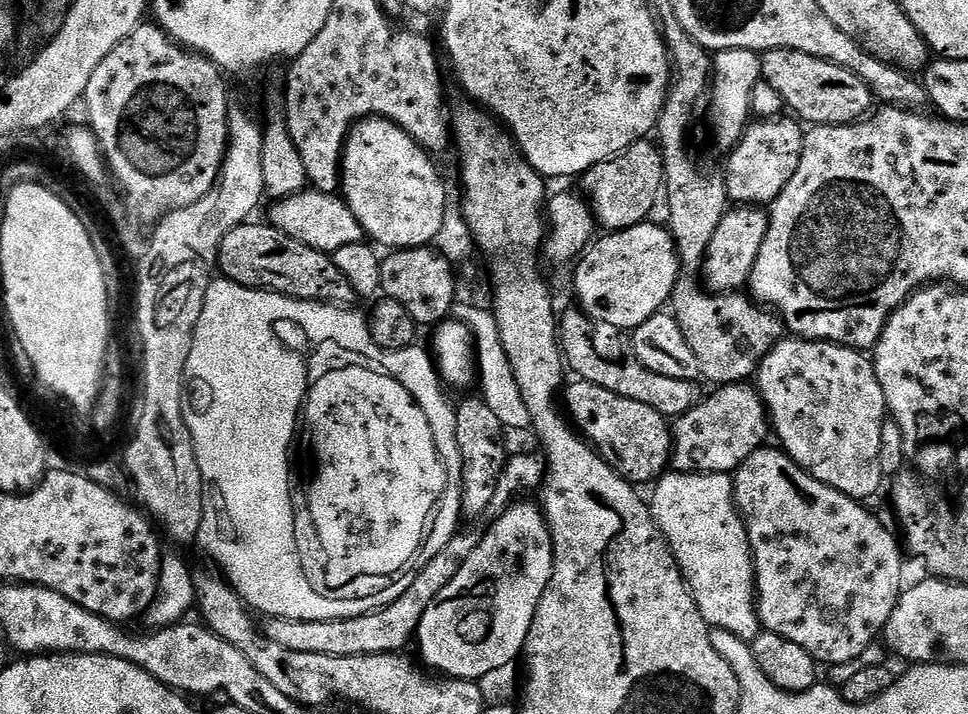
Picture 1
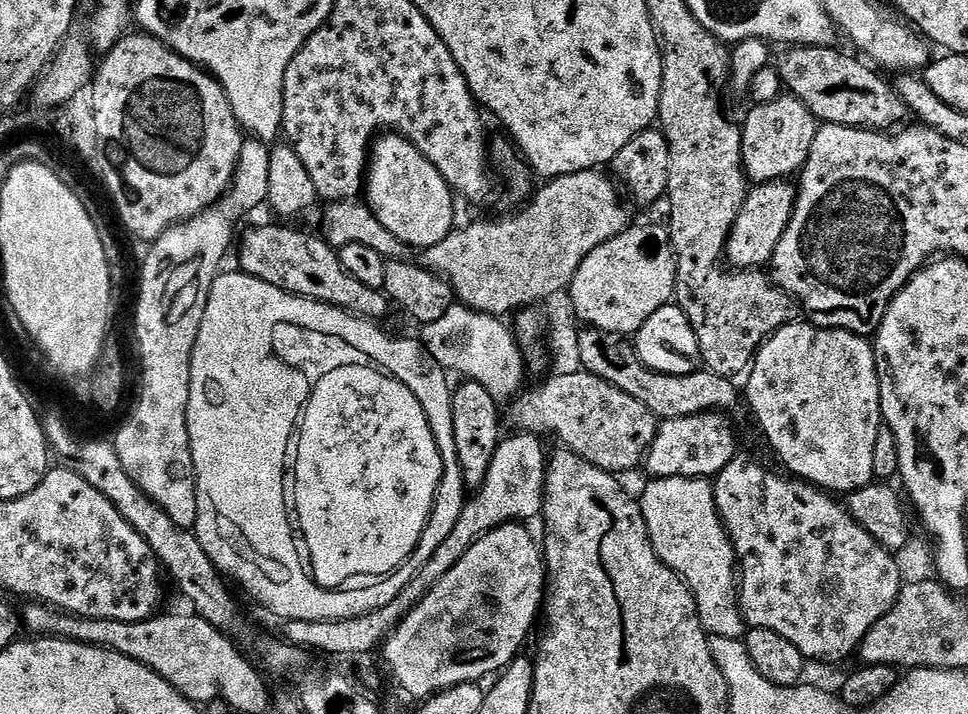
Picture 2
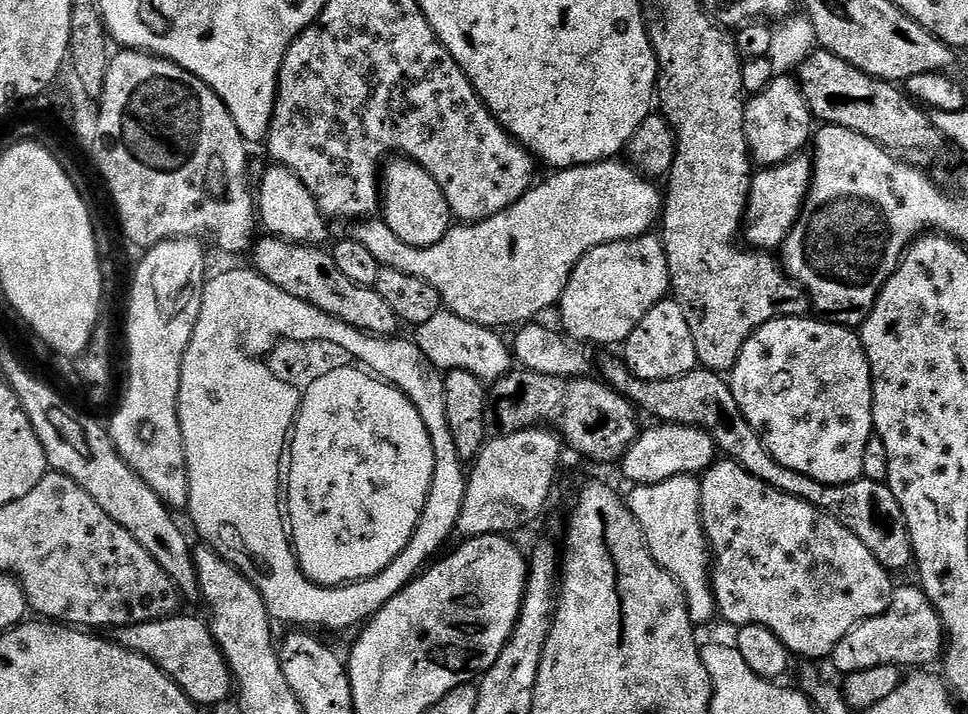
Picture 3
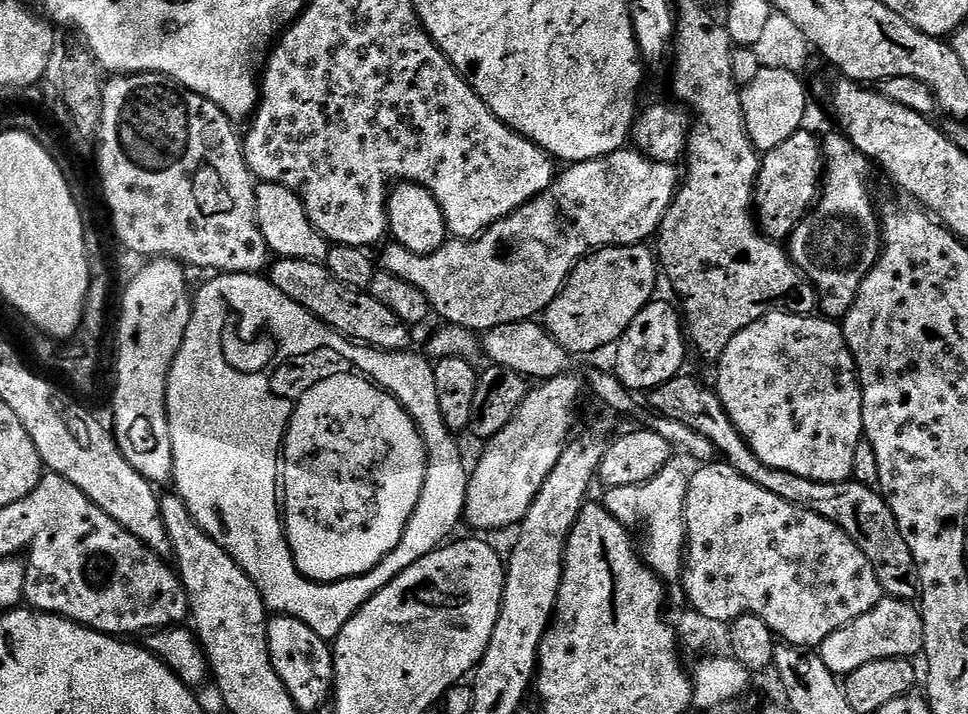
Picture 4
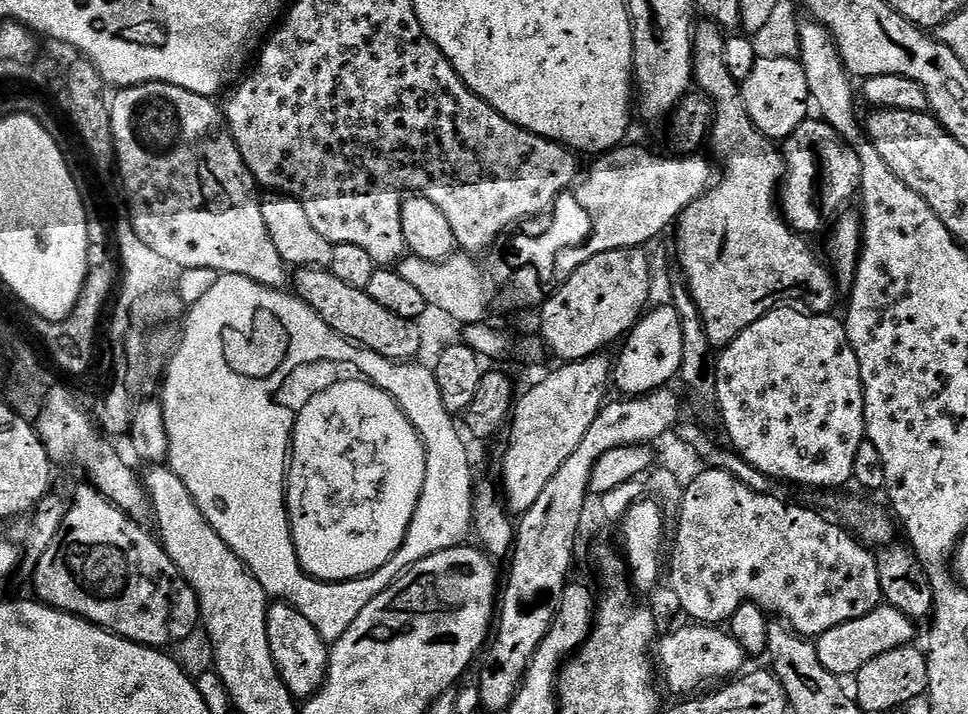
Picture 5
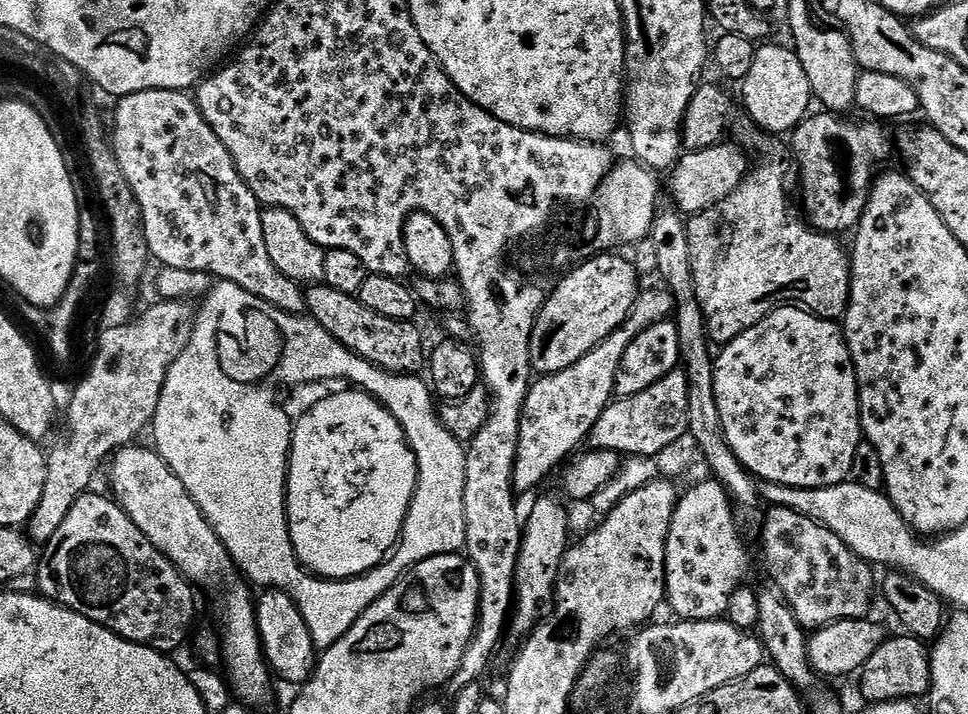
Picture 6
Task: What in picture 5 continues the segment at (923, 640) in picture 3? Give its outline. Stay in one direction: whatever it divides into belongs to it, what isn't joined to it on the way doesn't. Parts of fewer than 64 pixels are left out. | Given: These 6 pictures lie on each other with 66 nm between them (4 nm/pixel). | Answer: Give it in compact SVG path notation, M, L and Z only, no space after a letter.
M887 606L874 609L862 618L854 618L850 622L842 622L842 626L834 626L834 630L826 630L815 641L818 650L818 662L826 666L834 675L841 678L852 678L866 662L878 658L878 654L886 654L886 650L898 650L909 647L916 636L917 625L902 610L894 610Z

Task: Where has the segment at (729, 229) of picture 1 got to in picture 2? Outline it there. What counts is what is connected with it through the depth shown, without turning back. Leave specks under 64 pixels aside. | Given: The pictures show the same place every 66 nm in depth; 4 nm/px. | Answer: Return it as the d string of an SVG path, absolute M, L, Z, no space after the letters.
M788 182L757 184L744 197L742 210L738 210L738 218L734 218L734 226L724 242L724 254L733 269L760 270L771 265L774 250L778 250L778 242L782 242L786 226L790 226L796 205L797 189L790 185Z

